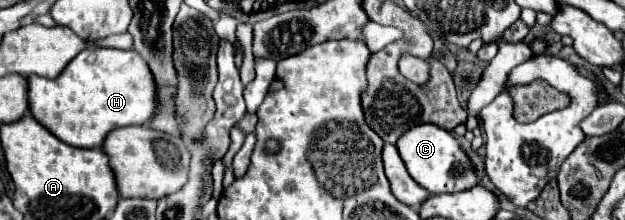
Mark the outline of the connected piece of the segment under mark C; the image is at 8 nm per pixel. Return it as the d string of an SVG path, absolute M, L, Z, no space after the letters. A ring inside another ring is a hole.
M422 123L408 129L398 139L396 147L400 151L402 161L406 163L410 177L430 193L458 193L480 183L480 177L476 175L476 167L470 163L458 139L450 131L434 123ZM454 163L456 163L456 171L454 171Z

